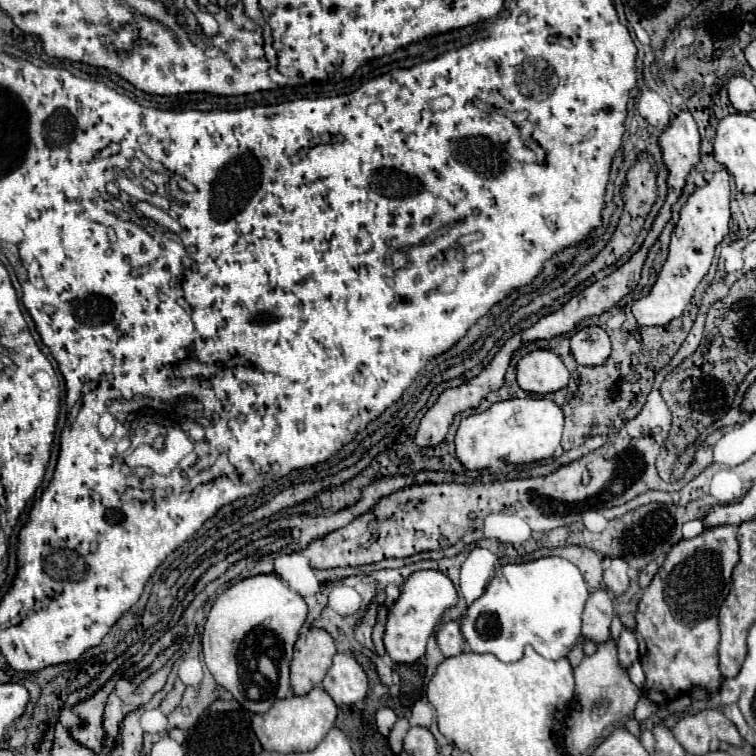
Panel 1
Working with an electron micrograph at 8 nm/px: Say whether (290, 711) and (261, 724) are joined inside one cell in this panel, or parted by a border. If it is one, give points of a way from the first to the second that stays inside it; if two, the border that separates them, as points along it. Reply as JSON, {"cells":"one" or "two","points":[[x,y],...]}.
{"cells":"one","points":[[277,726]]}

